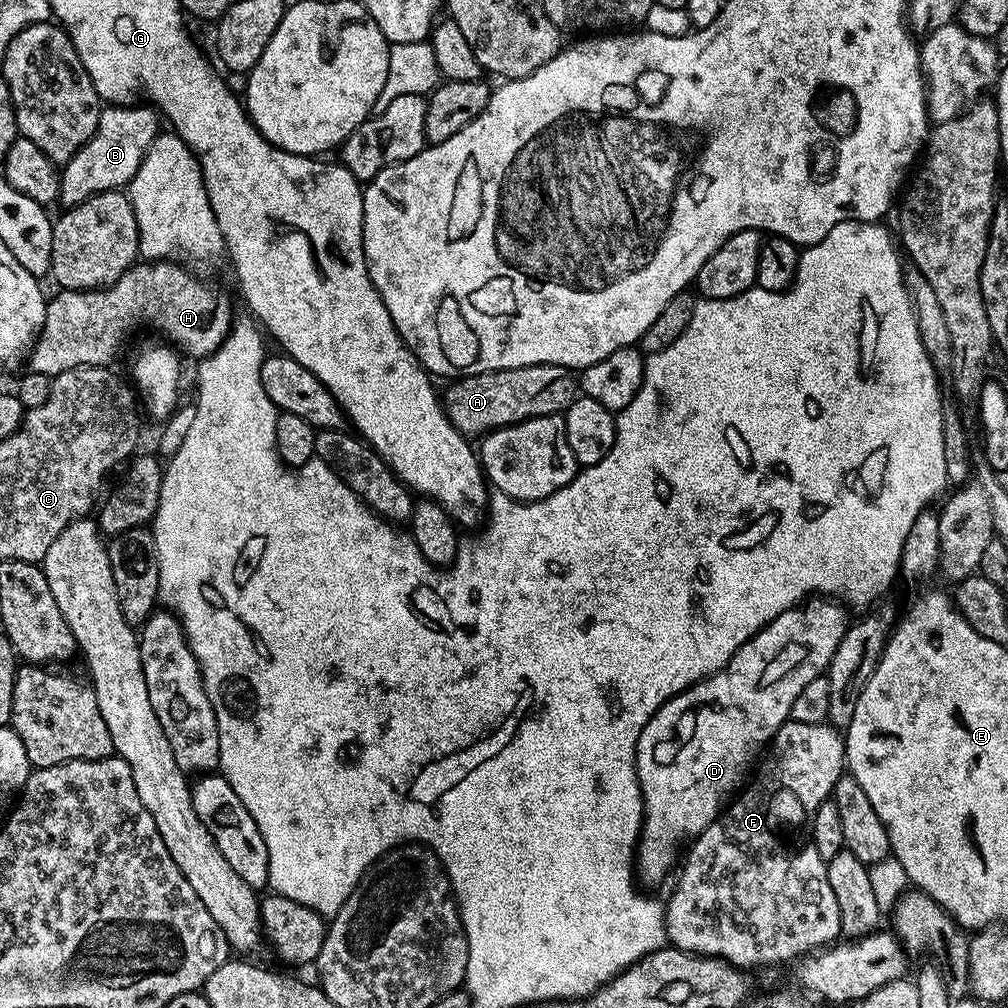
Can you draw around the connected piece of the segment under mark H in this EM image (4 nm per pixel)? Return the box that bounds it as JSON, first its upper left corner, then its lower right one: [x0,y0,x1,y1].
[30,260,234,376]

